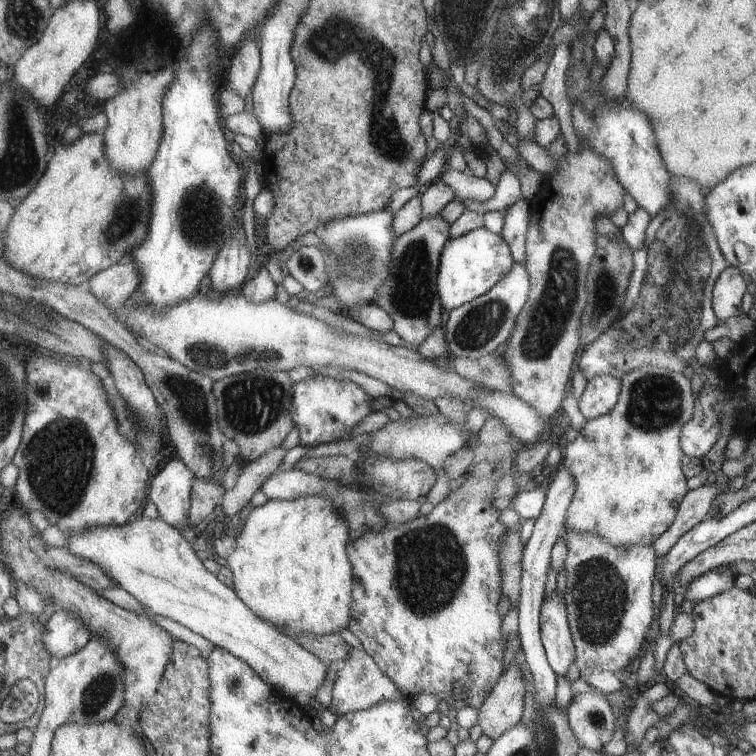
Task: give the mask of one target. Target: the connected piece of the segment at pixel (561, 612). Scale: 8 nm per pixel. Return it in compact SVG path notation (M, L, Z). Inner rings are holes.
M555 592L551 598L545 598L545 602L541 606L541 618L539 620L541 620L541 642L543 642L543 648L547 654L547 662L557 676L565 676L567 666L571 664L571 660L575 660L575 646L573 646L573 638L569 632L565 600L559 598Z

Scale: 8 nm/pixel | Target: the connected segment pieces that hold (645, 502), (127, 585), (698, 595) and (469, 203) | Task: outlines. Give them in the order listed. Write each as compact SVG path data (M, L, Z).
M641 366L621 378L621 394L615 408L603 416L587 420L571 444L563 444L559 466L569 468L577 488L567 510L565 528L581 534L593 532L613 546L639 544L649 546L663 536L675 522L677 510L687 494L685 476L681 474L681 442L679 432L693 416L693 396L689 380L681 372L671 372L655 366Z
M139 516L135 522L129 522L125 526L91 526L83 534L81 532L77 532L77 534L63 532L63 536L67 536L67 548L75 556L103 568L103 572L115 582L115 586L123 588L127 594L131 594L143 606L147 616L171 618L173 622L179 622L179 624L187 626L189 630L193 630L195 634L209 640L213 646L233 652L235 656L239 656L241 660L251 664L269 684L281 688L285 692L285 696L297 700L303 710L311 710L309 702L317 694L321 684L325 682L329 664L323 662L313 652L309 652L307 648L303 648L289 634L283 634L281 628L275 626L273 622L259 618L259 614L249 604L245 604L245 600L241 600L241 596L237 594L237 590L233 586L225 584L219 576L215 576L213 572L209 572L203 566L203 560L193 550L193 544L189 544L175 526L171 526L165 520L149 520L149 518Z
M721 566L721 568L709 570L703 576L695 578L685 590L685 600L699 604L701 600L707 600L715 594L721 594L721 592L729 590L735 582L735 576L727 568L729 566Z
M509 168L501 174L499 184L495 188L497 188L497 192L493 194L493 198L485 200L485 202L479 202L479 200L473 200L473 198L459 200L459 202L469 212L489 214L489 212L503 212L503 210L507 210L509 206L513 206L521 198L521 182L519 182L519 176L517 176L517 172L511 172Z

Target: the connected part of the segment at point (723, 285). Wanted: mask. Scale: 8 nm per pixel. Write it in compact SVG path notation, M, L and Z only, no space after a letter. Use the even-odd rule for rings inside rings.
M727 266L713 288L713 312L717 316L741 316L741 296L745 294L745 286L741 272Z

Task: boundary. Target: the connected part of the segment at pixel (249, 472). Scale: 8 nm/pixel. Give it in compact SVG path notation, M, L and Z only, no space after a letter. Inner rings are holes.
M283 446L269 450L265 456L261 456L259 460L255 460L253 464L247 464L243 468L243 474L239 476L237 484L233 486L233 490L227 490L221 506L223 512L229 518L233 518L235 514L239 514L243 508L251 508L249 502L251 498L257 494L257 490L263 488L263 484L275 474L275 470L283 464L283 458L287 456L289 450L285 450Z

